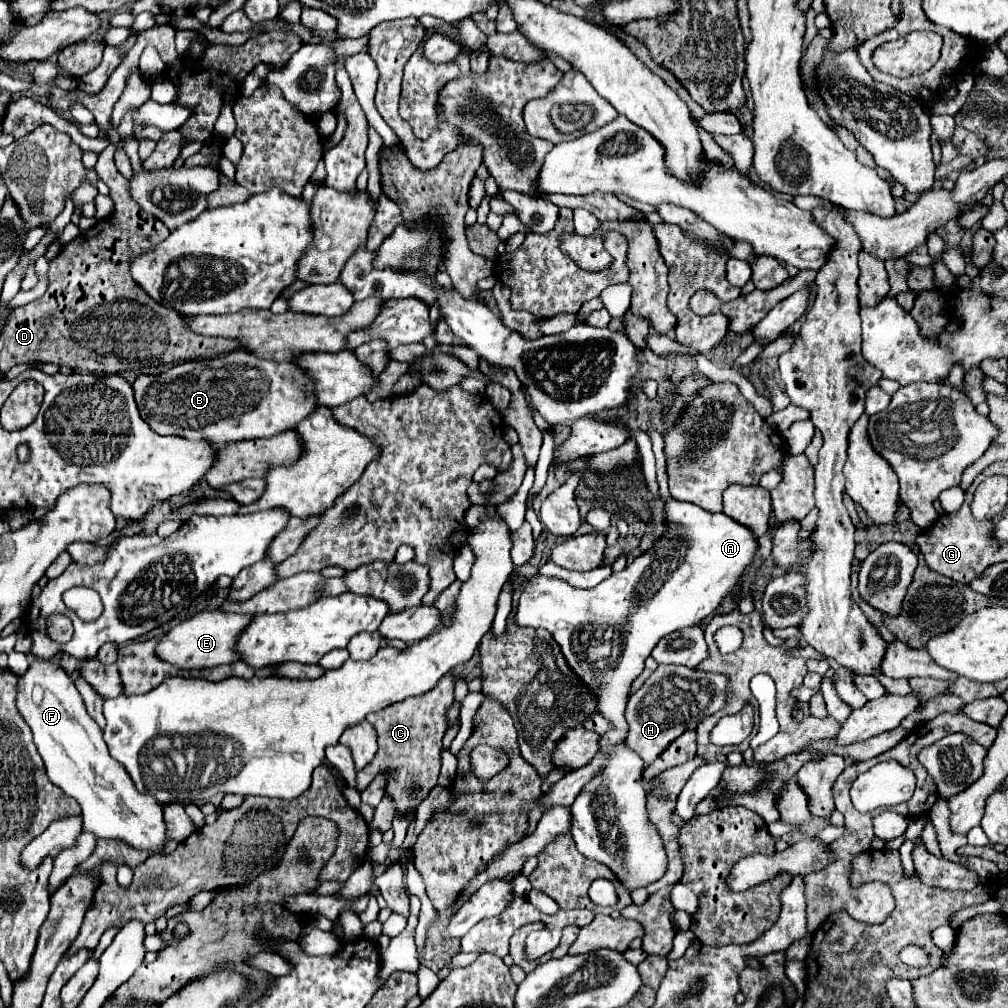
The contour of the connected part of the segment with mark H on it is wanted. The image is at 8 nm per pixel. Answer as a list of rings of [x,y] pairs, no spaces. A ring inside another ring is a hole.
[[[658,665],[658,669],[644,681],[644,685],[632,693],[626,705],[626,721],[628,721],[628,737],[624,745],[628,745],[632,751],[636,751],[646,765],[650,765],[676,737],[680,737],[688,729],[696,729],[700,719],[720,711],[728,703],[728,677],[724,673],[712,673],[712,671],[698,671],[698,669],[686,669],[684,665]]]

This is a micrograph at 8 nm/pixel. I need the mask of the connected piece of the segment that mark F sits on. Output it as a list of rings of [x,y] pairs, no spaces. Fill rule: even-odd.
[[[32,661],[24,675],[18,677],[16,685],[16,705],[24,721],[30,725],[34,743],[38,747],[38,753],[46,765],[48,777],[54,785],[58,785],[66,795],[74,797],[82,807],[83,832],[96,833],[104,839],[116,839],[132,845],[134,849],[146,851],[148,855],[162,855],[164,845],[168,843],[168,827],[164,825],[164,815],[160,803],[146,793],[140,793],[122,763],[110,757],[108,745],[102,739],[102,729],[92,721],[92,717],[86,711],[84,699],[80,697],[78,689],[74,687],[72,677],[58,665],[50,661]]]

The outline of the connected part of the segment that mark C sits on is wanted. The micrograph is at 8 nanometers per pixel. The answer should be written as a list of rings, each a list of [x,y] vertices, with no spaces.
[[[446,673],[436,683],[436,689],[430,689],[420,697],[408,697],[408,701],[390,705],[380,713],[370,713],[366,719],[378,731],[378,753],[374,761],[358,773],[358,789],[362,791],[364,787],[368,787],[368,783],[374,779],[378,771],[392,769],[394,773],[388,779],[386,791],[396,801],[398,813],[416,811],[438,779],[442,735],[448,727],[448,705],[452,705],[452,701],[454,701],[454,681],[452,673]]]

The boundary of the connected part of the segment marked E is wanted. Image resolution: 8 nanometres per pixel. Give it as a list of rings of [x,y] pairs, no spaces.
[[[202,611],[194,617],[178,623],[174,629],[168,631],[168,635],[160,641],[156,653],[160,659],[176,665],[178,669],[204,669],[204,667],[216,667],[222,663],[234,663],[236,653],[232,653],[232,641],[236,641],[236,633],[248,625],[248,621],[256,615],[236,615],[236,613],[224,613],[224,611]]]

